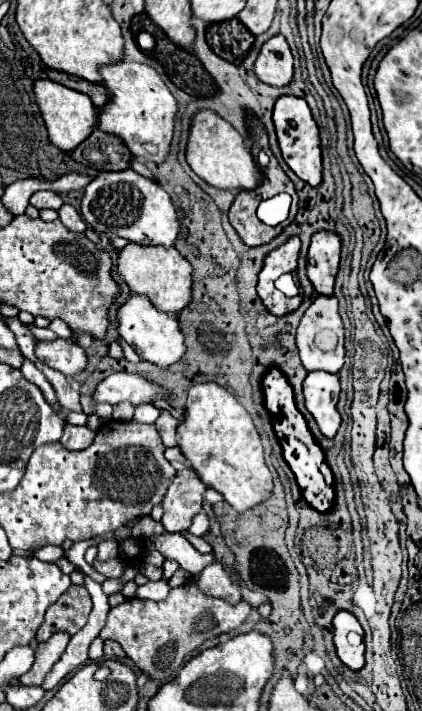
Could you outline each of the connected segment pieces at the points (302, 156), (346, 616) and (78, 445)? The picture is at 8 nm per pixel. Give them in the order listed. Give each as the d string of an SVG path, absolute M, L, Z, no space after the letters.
M281 96L273 110L273 122L277 130L279 148L287 166L307 184L319 186L323 180L323 160L321 160L321 146L319 146L319 128L311 116L311 110L303 98L297 96Z
M341 610L335 618L333 618L333 634L335 634L335 648L337 648L337 656L341 658L341 662L349 668L349 670L361 670L365 666L365 632L361 628L361 624L357 622L357 618L347 612Z
M65 424L65 430L63 430L63 436L61 436L61 444L67 448L67 450L85 450L87 446L93 444L93 438L95 438L95 430L89 430L87 426L71 426L71 424Z

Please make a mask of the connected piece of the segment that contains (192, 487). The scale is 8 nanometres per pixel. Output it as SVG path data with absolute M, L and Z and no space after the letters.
M191 468L177 470L171 488L167 488L165 500L163 500L163 518L161 524L165 532L185 532L191 526L193 516L201 510L203 504L203 492L205 484L199 480L197 472Z

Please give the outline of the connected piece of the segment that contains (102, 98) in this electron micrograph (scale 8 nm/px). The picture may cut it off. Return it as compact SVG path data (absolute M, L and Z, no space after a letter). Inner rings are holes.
M45 70L45 72L47 72L47 76L49 76L49 80L59 82L59 84L71 88L71 90L77 90L77 92L87 94L87 96L93 100L93 104L97 104L97 108L103 108L103 106L111 100L111 92L109 92L107 88L103 88L101 84L93 84L93 82L83 80L83 78L79 78L79 76L75 78L75 76L71 76L71 74L55 72L55 70Z

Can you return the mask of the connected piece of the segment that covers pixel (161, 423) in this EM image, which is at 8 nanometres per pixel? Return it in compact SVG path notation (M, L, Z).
M167 410L161 412L161 416L159 416L159 420L155 422L155 426L159 428L159 434L161 434L161 440L163 440L163 446L165 446L165 448L179 446L179 442L177 442L177 434L175 434L179 422L177 422Z

